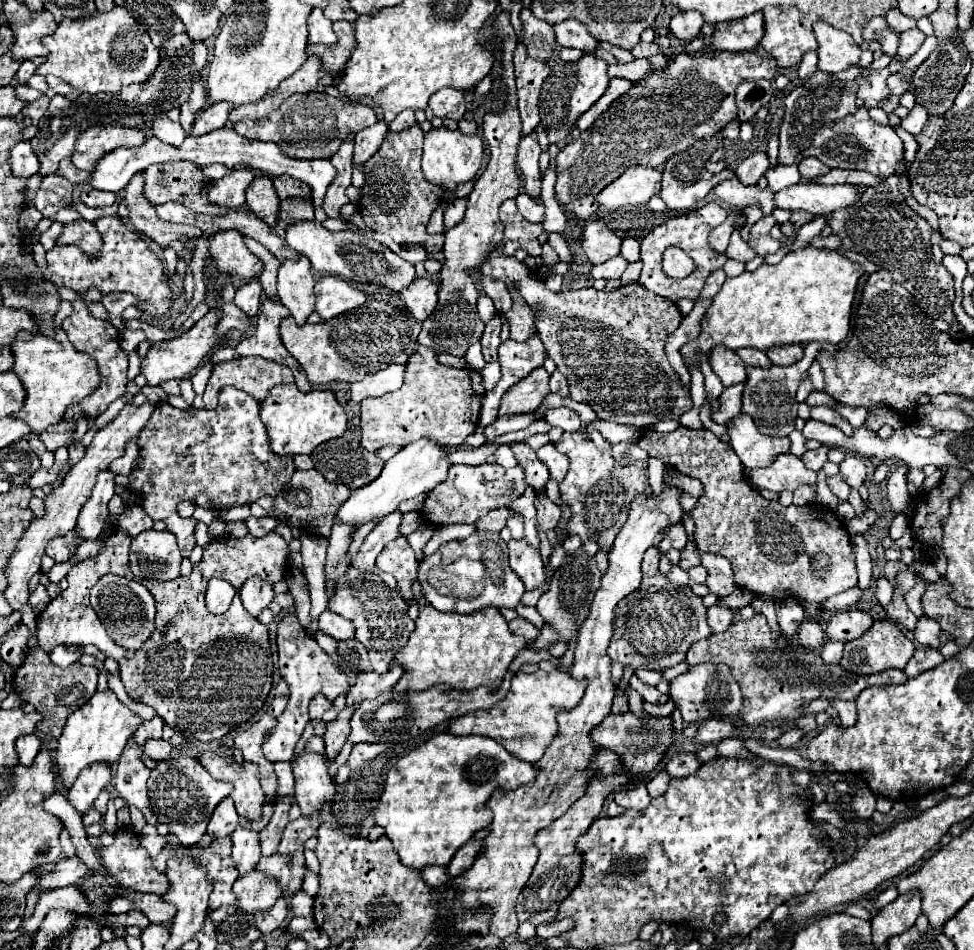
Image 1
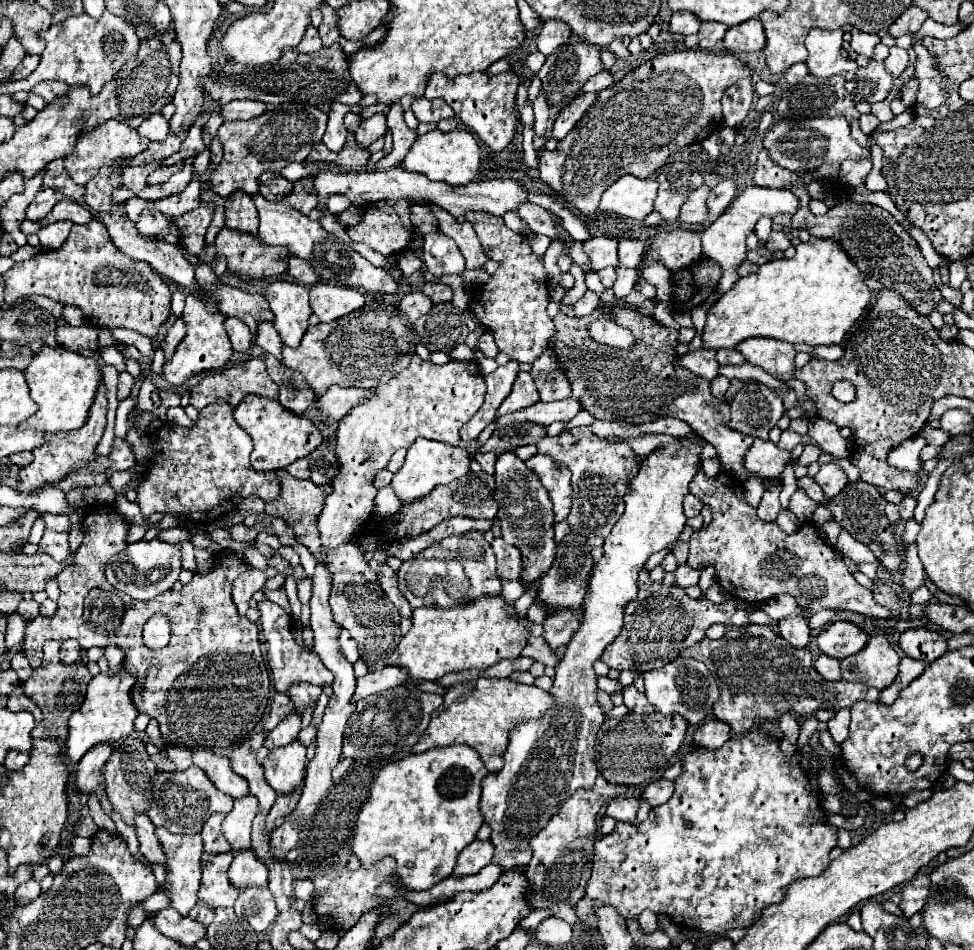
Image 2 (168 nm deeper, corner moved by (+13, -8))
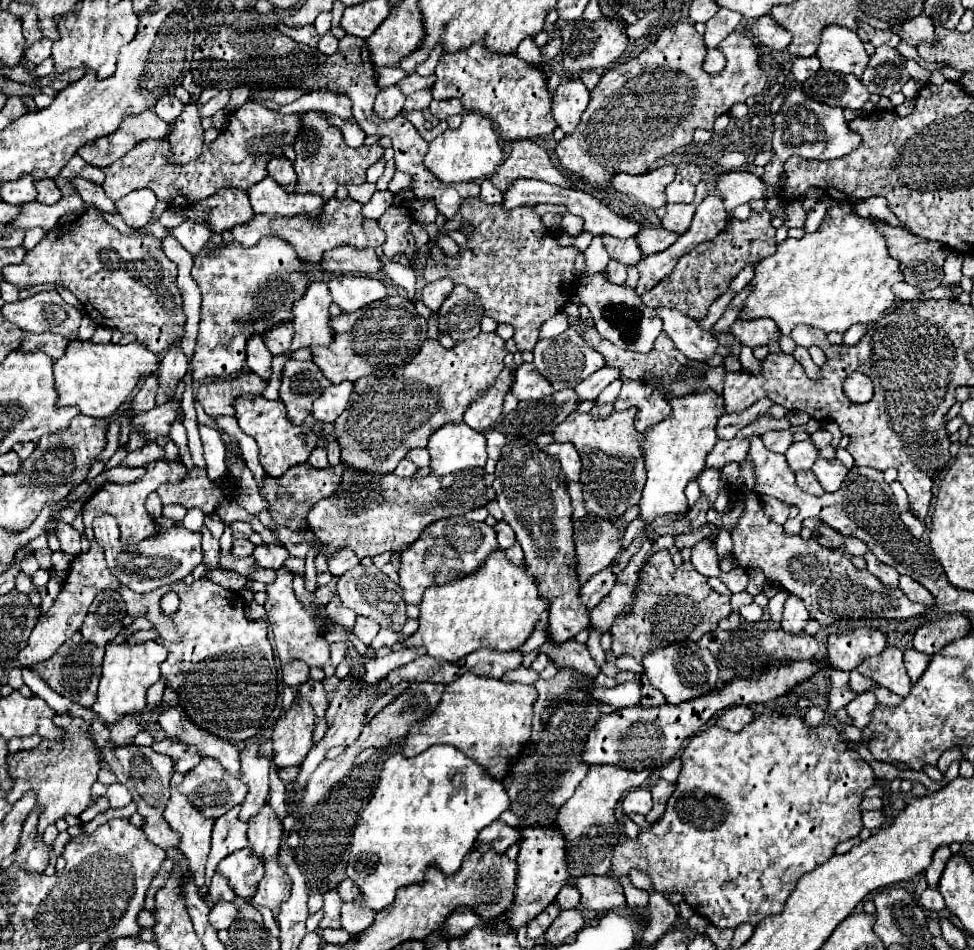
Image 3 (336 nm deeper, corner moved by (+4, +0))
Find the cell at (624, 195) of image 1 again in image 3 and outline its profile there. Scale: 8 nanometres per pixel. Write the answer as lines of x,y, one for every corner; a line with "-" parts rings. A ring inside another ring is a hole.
665,165
653,169
645,175
629,175
629,173
615,173
611,183
617,191
635,197
637,201
645,203
651,209
657,209
667,203
665,187
675,179
675,167

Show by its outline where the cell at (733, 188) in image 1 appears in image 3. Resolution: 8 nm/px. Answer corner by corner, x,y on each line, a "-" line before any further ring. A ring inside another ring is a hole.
701,181
697,185
697,195
695,195
695,201
693,203
667,203
665,205
667,207
667,213
661,219
661,227
663,229
671,229
671,231
683,235
689,229
691,219
693,219
693,213
697,209
697,205
705,199
705,195
707,195
705,193
705,183

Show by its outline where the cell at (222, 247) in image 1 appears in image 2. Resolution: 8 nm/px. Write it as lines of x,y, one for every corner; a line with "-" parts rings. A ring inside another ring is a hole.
220,229
214,241
216,257
224,257
228,271
242,281
268,279
286,271
284,259
290,257
286,249
272,249
248,233
234,229

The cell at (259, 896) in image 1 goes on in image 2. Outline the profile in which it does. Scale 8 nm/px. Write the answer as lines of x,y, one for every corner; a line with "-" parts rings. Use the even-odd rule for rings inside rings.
244,851
234,855
228,879
236,889
268,887
268,869
252,851

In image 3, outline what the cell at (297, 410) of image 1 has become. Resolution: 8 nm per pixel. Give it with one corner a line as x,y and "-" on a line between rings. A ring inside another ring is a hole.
241,395
233,401
235,417
243,433
251,435
259,447
259,463
267,477
281,477
289,467
305,463
315,449
317,437
307,427
289,425
285,417
285,405
281,401
267,401
259,395

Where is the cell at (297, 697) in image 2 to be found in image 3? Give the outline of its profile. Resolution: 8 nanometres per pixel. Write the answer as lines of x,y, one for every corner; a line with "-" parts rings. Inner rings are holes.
291,661
283,665
283,683
289,687
297,687
309,679
309,667
303,661

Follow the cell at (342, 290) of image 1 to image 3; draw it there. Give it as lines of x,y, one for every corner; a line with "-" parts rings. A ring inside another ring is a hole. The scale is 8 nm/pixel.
341,275
329,281
329,291
333,301
341,311
357,311
373,301
387,297
387,287
373,277
363,275

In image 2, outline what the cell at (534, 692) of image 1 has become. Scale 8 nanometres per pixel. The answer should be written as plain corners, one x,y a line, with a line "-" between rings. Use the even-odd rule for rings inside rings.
480,677
476,681
452,685
444,695
442,707
432,713
428,729
412,751
420,753
434,747
464,743
480,753
488,771
500,771
500,765
504,765
504,749
508,745
510,729
522,721
544,717
544,713
552,707
552,701
554,697
548,691
542,691
536,685
514,683
510,679

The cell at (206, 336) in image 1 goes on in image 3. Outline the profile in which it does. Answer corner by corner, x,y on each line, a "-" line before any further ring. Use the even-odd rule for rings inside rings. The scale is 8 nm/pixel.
263,237
249,249
231,241
209,255
197,255
191,277
197,281
203,301
199,337
191,361
193,379
229,377
245,369
245,345
249,337
265,335
269,329
293,321
291,307
309,287
305,273
305,261
281,237

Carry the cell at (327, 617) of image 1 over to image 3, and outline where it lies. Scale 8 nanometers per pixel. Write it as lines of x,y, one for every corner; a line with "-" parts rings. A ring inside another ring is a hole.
357,617
357,623
355,623
353,633
355,633
365,645
369,645
369,643
375,639
375,635
379,633
379,629
381,629
381,625
377,625
375,621
371,621
371,619
367,619
367,617

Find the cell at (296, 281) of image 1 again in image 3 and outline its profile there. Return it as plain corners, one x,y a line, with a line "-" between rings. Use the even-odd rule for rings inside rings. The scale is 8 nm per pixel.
311,283
305,297
293,305
293,343
291,351
315,347
315,345
329,345
333,343
333,329
329,325
329,305
333,303
327,283

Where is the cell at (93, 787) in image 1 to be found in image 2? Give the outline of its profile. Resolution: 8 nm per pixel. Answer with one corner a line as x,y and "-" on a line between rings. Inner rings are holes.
96,745
80,759
74,783
82,795
94,795
102,791
102,771
110,753
110,745

